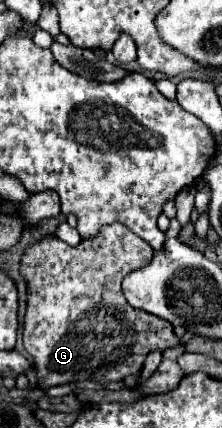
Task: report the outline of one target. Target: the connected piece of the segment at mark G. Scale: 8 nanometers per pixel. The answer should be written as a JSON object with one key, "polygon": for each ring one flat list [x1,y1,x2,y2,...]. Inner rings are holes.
{"polygon":[[118,222,104,226,100,236,82,240,78,246,68,246,58,236,50,234,26,250,22,274,28,278,30,290,24,318,24,348,34,358,38,384,42,388,72,382,82,374,98,384,120,382,142,370,148,352,166,350,180,342,168,320,134,310,120,290,122,278,132,270,148,266,152,256,154,250,148,248,148,243]]}

